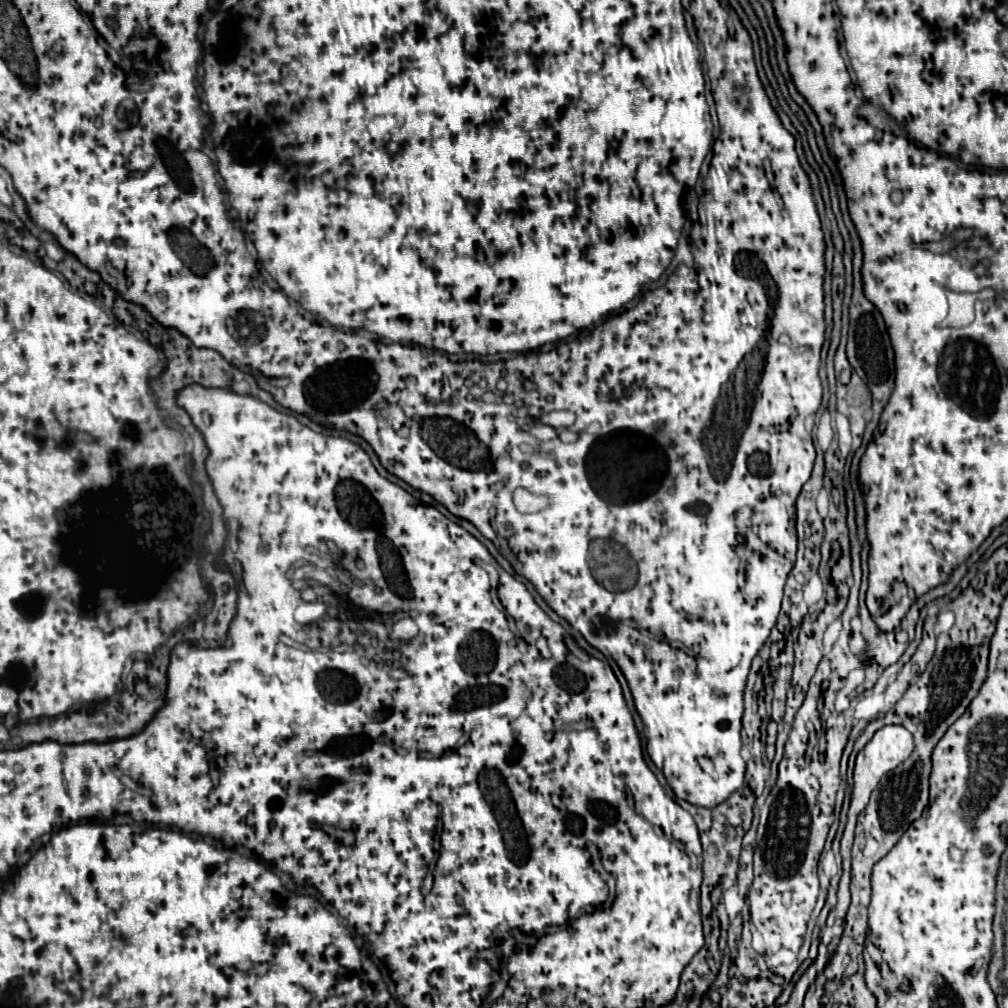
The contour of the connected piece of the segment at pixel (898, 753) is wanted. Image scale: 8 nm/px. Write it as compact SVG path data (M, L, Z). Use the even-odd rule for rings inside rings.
M882 726L874 738L864 746L864 750L860 750L860 754L856 756L856 768L854 768L854 788L852 788L852 802L850 802L850 810L848 810L848 824L844 830L842 840L854 840L854 832L848 832L848 828L852 828L852 824L856 824L858 814L866 808L870 792L868 788L876 788L880 778L890 772L892 768L896 768L900 762L904 762L910 752L914 750L914 738L912 734L904 728L904 726Z

